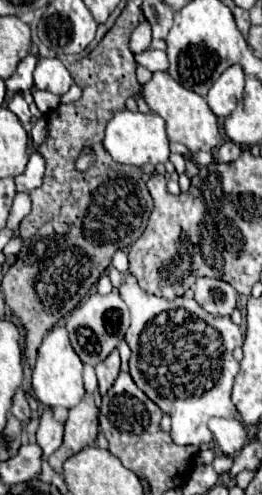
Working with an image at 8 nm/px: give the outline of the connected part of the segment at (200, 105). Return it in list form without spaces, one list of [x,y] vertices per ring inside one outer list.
[[[153,72],[153,78],[143,86],[143,98],[145,98],[147,106],[165,120],[169,140],[185,144],[191,154],[201,152],[201,150],[211,152],[219,144],[217,118],[211,112],[207,100],[201,98],[199,94],[183,88],[167,72]]]

